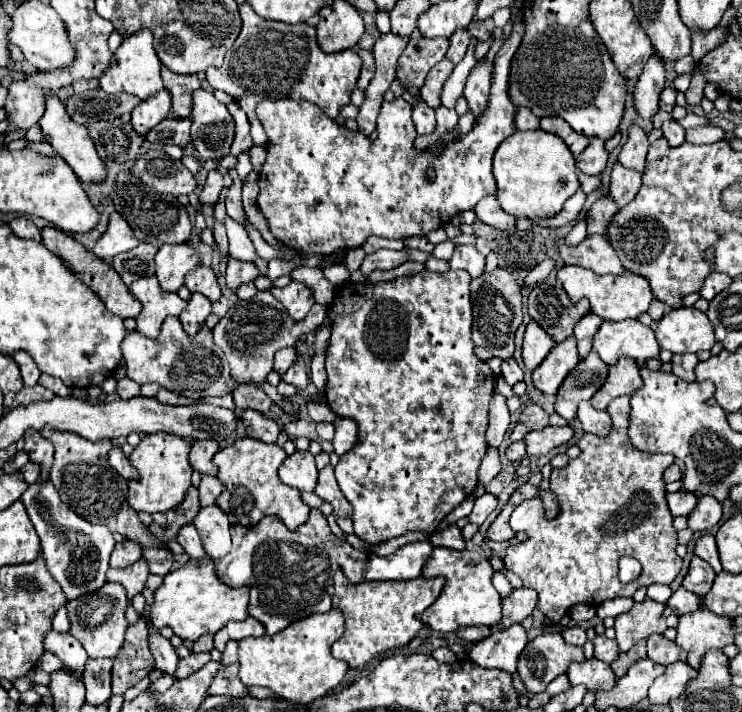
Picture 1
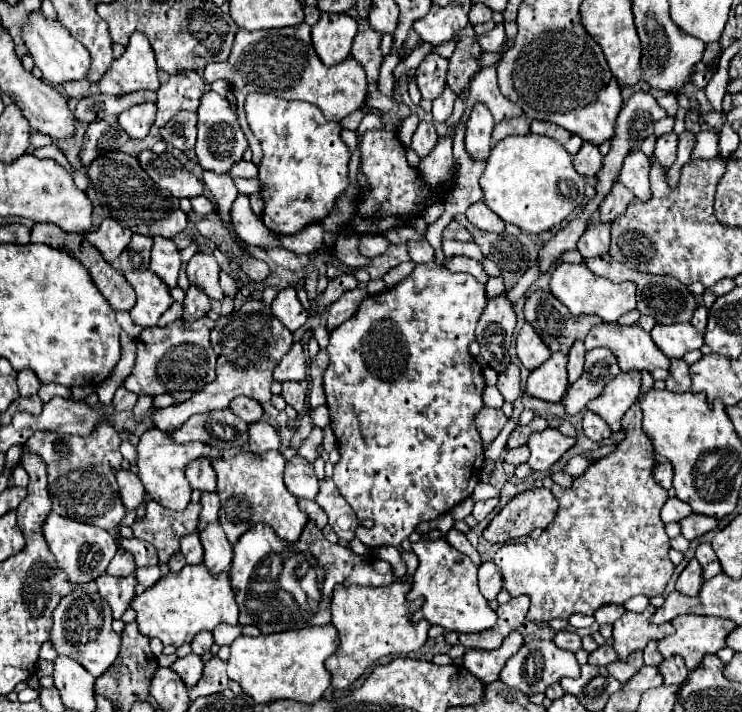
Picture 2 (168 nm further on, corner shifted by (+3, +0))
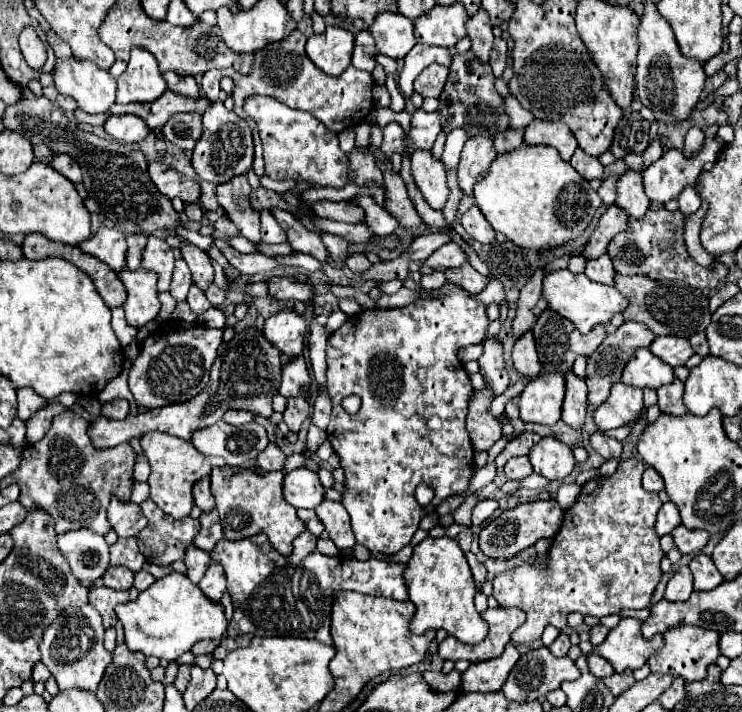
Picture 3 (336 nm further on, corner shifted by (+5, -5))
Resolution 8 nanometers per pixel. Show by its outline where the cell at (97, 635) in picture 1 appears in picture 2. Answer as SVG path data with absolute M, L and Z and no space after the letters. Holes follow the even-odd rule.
M75 589L73 593L61 599L53 613L51 641L59 655L73 657L81 665L85 665L93 677L99 677L113 665L121 649L121 635L113 631L111 623L111 607L97 591L89 595L85 589Z

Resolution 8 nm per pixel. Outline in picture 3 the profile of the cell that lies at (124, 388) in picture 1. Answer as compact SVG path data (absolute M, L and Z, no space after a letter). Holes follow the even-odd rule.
M113 400L113 402L105 402L101 408L101 414L105 418L113 418L113 420L123 420L129 416L129 402L127 400Z

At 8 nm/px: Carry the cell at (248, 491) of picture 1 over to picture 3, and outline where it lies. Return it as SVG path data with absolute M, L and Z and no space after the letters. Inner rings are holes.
M221 468L211 472L211 492L217 500L217 512L221 516L223 534L227 540L241 540L255 534L267 534L269 542L277 548L277 552L289 556L293 550L293 540L305 532L305 524L299 520L293 506L283 500L281 482L283 472L269 472L263 474L259 468L247 468L231 478L223 478Z

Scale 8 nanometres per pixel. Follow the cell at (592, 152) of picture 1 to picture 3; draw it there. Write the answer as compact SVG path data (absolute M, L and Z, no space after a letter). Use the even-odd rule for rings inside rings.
M581 148L575 150L575 154L573 154L573 158L571 158L569 162L571 162L571 166L573 166L585 180L603 178L603 164L601 164L597 158L585 154Z

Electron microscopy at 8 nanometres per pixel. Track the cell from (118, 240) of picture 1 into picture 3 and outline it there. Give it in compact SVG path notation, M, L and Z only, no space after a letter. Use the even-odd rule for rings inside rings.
M99 228L97 234L93 234L91 238L87 238L85 242L79 244L79 248L85 254L91 254L99 260L103 260L105 264L109 264L115 272L119 272L121 268L125 268L125 252L127 252L127 244L125 244L125 234L113 228Z

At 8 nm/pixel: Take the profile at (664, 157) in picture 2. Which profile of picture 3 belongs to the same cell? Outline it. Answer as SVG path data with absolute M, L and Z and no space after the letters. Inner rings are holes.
M707 137L702 150L692 159L685 158L679 150L667 150L643 172L647 198L661 204L675 200L687 186L695 184L705 163L717 160L720 150L721 146L715 139Z

